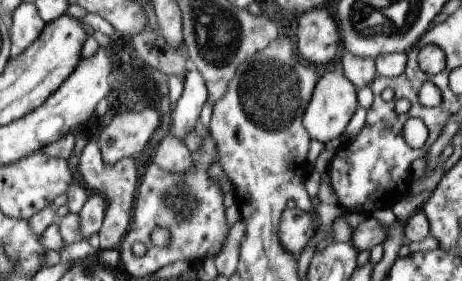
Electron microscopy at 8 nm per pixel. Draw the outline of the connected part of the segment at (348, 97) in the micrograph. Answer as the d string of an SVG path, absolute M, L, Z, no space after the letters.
M325 72L323 76L320 74L311 92L311 98L301 114L301 124L305 128L308 140L316 140L326 144L334 138L343 138L345 128L357 110L357 104L356 90L343 74L335 72Z

